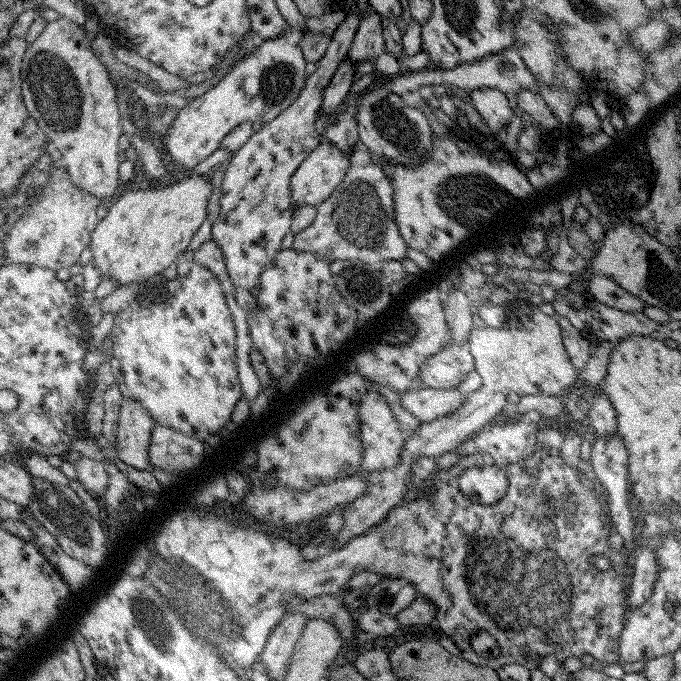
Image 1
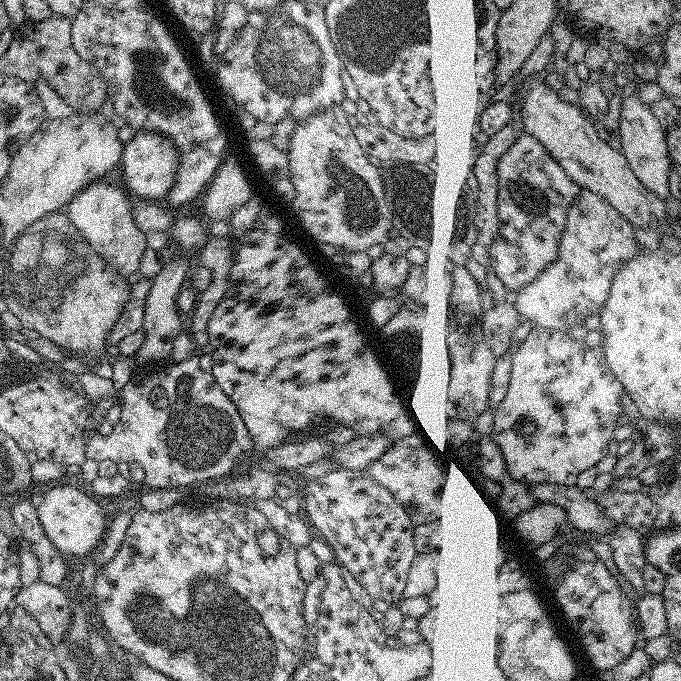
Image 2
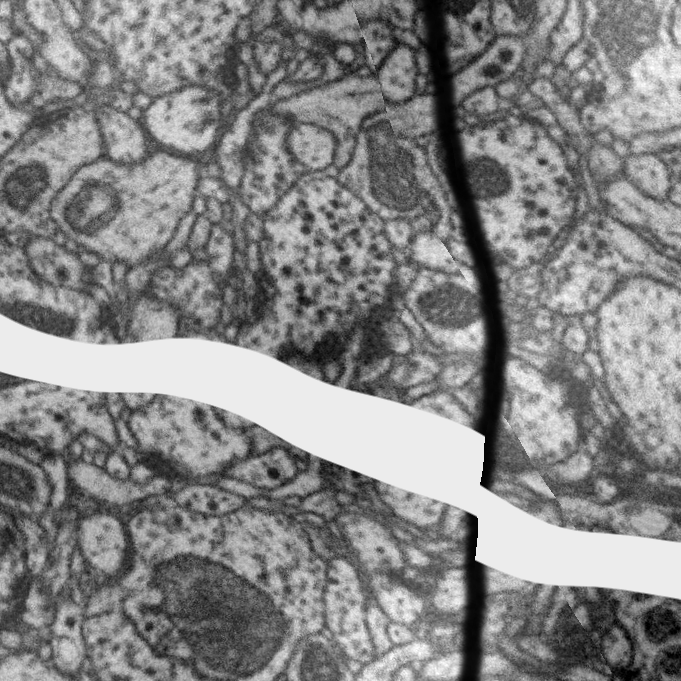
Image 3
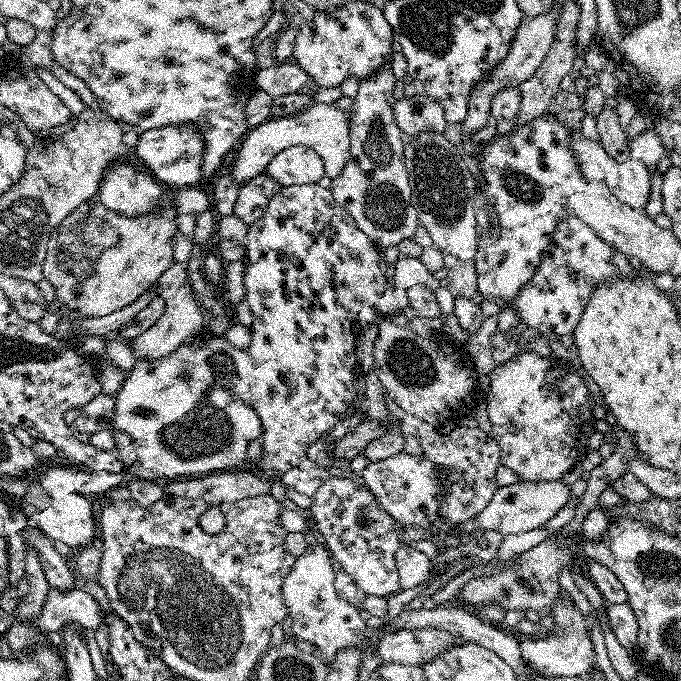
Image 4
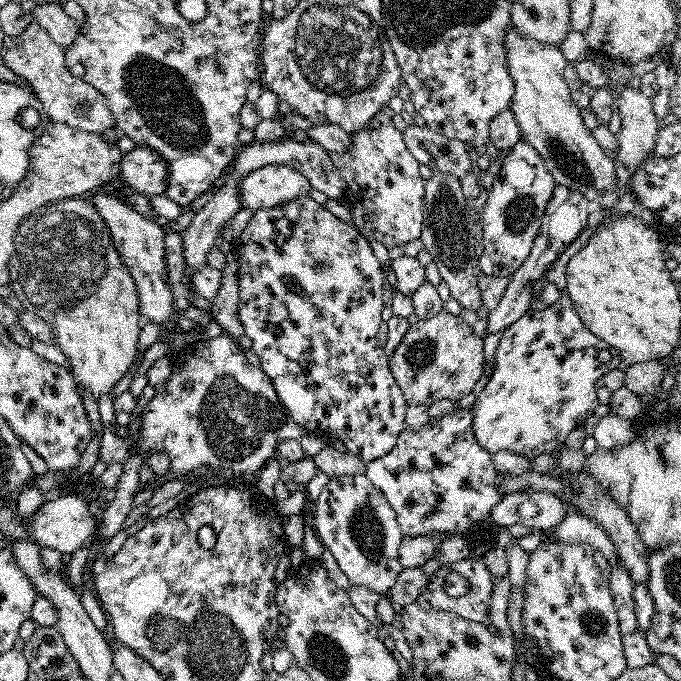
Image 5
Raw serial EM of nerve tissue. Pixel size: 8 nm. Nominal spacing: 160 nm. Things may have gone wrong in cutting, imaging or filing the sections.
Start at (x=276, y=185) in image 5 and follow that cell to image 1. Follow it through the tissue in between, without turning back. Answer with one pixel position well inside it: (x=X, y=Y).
(x=318, y=174)

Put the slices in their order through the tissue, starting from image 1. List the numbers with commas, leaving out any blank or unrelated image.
1, 3, 4, 2, 5

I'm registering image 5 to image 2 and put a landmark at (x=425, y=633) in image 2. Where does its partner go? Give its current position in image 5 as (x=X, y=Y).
(x=419, y=640)

